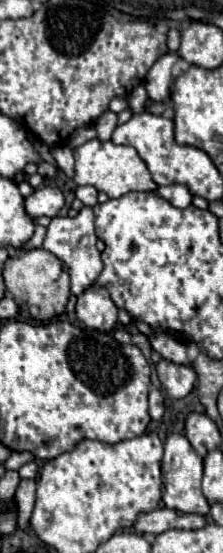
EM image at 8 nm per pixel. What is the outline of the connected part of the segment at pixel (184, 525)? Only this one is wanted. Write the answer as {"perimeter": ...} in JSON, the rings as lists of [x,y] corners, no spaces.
{"perimeter":[[[163,507],[163,509],[155,509],[139,515],[135,529],[139,533],[159,535],[169,529],[201,529],[205,525],[207,525],[207,517],[203,515],[183,515],[179,511]]]}

